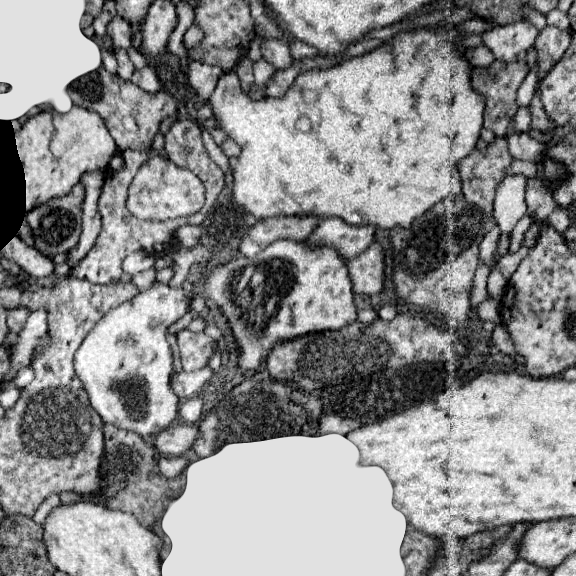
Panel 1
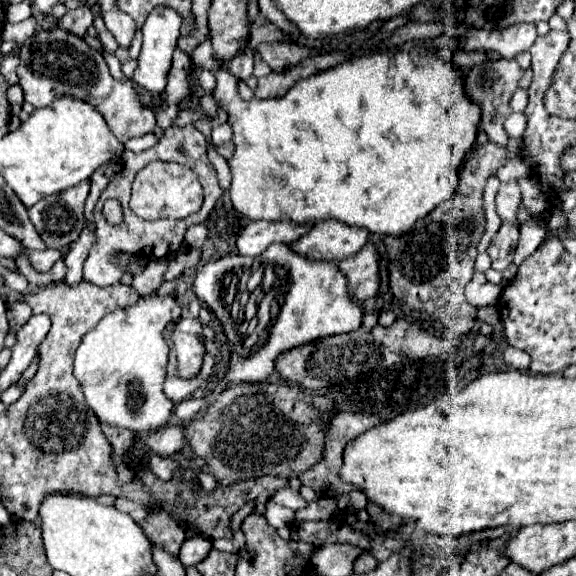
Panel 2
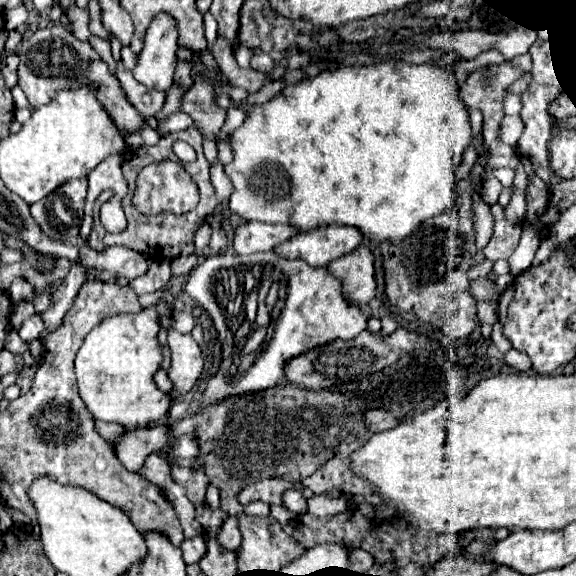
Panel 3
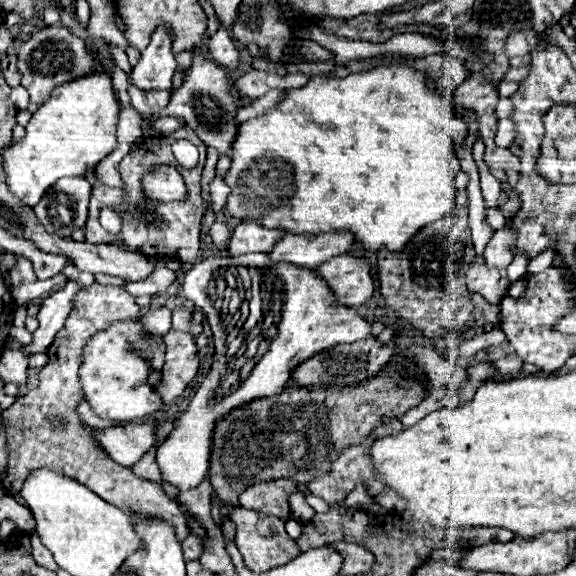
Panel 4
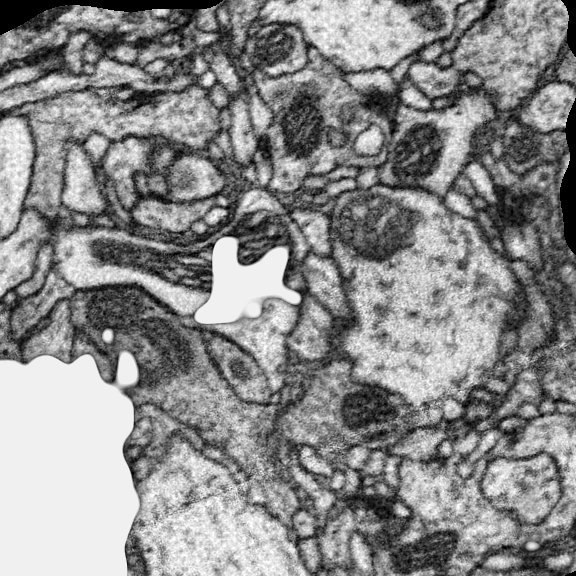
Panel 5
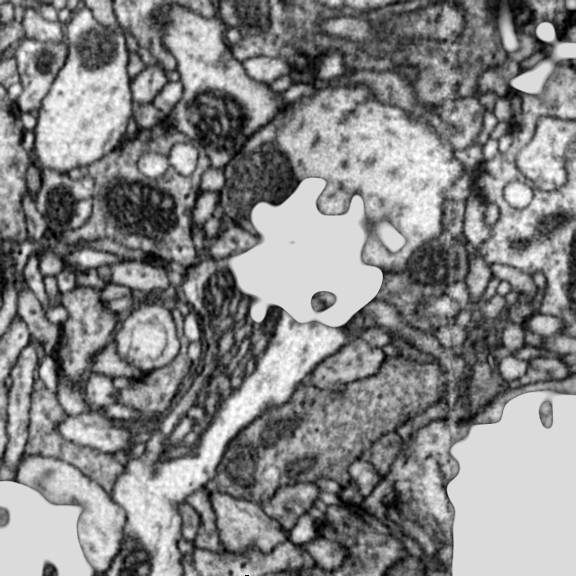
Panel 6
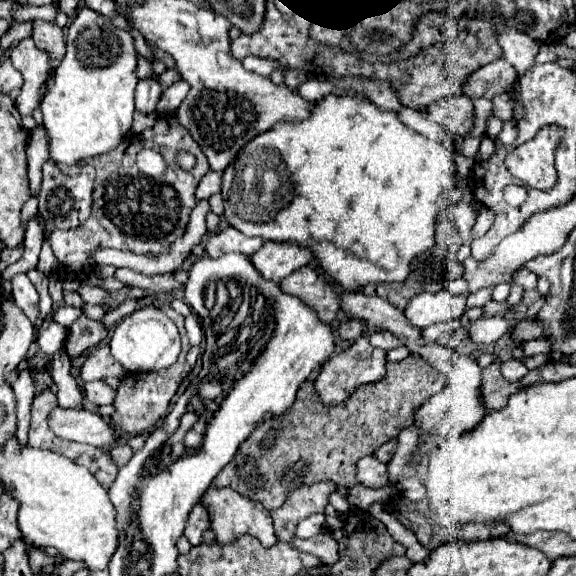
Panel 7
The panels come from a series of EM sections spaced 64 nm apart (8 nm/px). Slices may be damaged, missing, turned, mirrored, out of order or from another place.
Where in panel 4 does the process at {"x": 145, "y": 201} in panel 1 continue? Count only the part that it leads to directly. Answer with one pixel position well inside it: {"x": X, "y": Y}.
{"x": 166, "y": 185}

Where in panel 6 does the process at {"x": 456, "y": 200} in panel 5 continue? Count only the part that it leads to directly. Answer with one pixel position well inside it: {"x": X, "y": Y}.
{"x": 298, "y": 91}

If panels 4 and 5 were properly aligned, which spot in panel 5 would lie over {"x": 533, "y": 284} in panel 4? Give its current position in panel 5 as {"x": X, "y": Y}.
{"x": 387, "y": 512}

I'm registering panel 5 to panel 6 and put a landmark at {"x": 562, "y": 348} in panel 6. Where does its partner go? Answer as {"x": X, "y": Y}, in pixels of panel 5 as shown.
{"x": 340, "y": 564}

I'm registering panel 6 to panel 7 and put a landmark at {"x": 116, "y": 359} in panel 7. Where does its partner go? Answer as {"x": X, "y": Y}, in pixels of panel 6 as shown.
{"x": 116, "y": 359}

